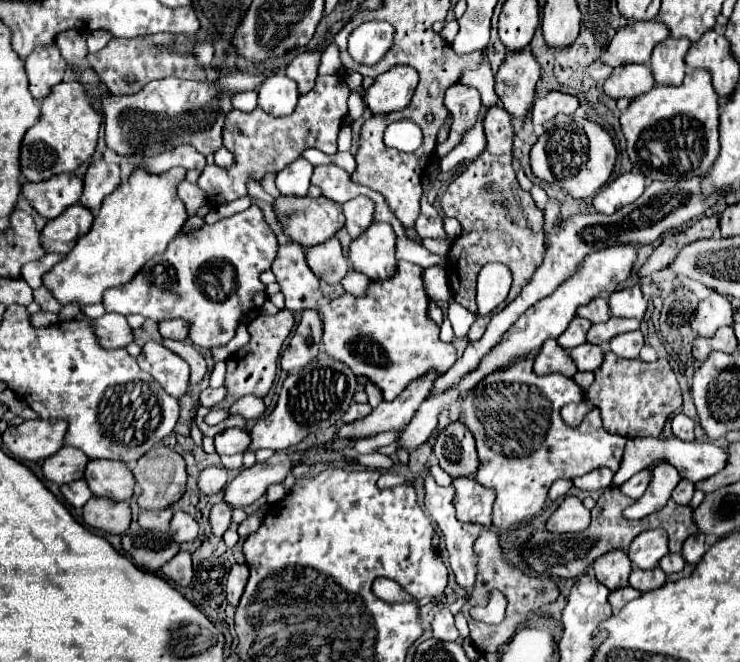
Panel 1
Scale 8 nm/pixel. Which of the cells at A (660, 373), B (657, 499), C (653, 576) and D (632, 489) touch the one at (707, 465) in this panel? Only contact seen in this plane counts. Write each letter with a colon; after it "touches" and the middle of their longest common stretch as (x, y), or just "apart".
A: touches (644, 436)
B: touches (671, 464)
C: apart
D: touches (635, 474)

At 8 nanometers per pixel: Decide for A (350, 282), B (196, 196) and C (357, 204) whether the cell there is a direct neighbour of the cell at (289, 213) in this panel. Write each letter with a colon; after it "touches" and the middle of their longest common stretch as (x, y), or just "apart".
A: apart
B: apart
C: touches (343, 215)

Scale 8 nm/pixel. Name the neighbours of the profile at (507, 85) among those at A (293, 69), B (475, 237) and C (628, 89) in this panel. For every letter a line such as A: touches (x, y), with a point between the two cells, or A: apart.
A: apart
B: touches (507, 112)
C: apart

